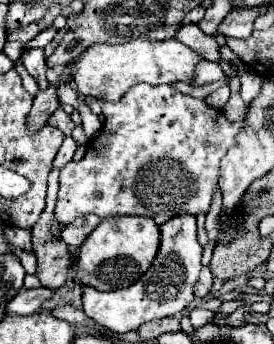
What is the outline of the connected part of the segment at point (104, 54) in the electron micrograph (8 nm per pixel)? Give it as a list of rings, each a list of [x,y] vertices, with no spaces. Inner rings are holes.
[[[130,40],[124,44],[96,44],[90,46],[76,62],[72,62],[72,82],[76,84],[76,90],[84,96],[96,96],[106,100],[120,100],[126,90],[132,86],[146,82],[146,84],[172,84],[172,82],[188,82],[192,84],[194,72],[202,56],[192,50],[190,46],[184,46],[178,40],[162,40],[162,42],[150,42],[150,40]]]

